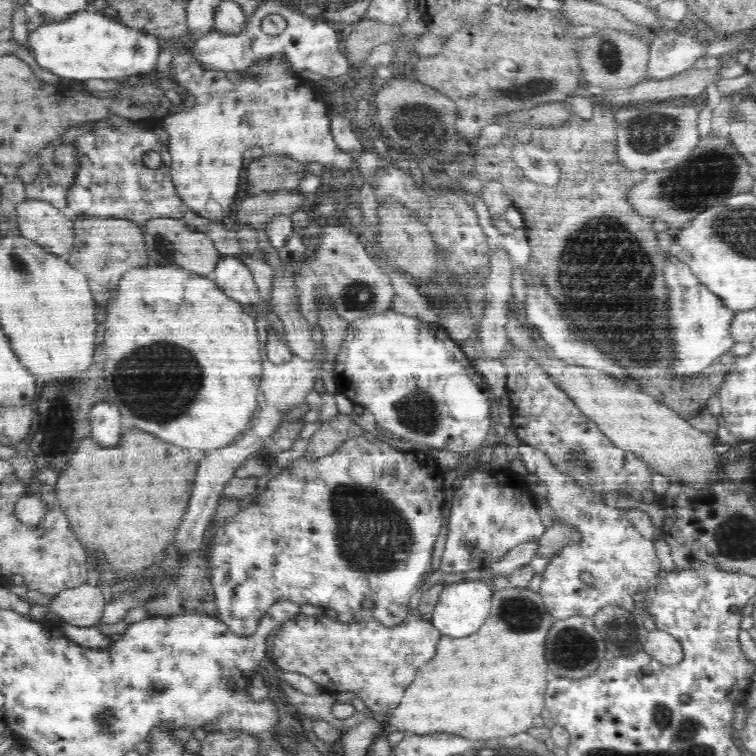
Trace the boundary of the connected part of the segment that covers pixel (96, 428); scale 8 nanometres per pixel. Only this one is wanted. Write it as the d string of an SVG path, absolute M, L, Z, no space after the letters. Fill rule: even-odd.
M98 402L89 410L91 438L100 446L118 446L122 440L122 422L120 412L110 402Z

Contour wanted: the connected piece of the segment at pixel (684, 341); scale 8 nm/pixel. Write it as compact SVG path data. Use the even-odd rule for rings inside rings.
M672 256L666 260L663 270L664 284L669 291L667 306L670 334L676 352L672 370L679 378L699 376L706 366L732 348L734 341L730 325L736 312L726 308L722 299L704 286L685 262Z

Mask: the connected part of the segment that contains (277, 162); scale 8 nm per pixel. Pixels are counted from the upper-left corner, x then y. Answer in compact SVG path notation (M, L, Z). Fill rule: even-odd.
M276 153L264 154L259 159L247 161L246 175L250 192L260 194L280 189L294 191L309 173L306 165L306 162Z

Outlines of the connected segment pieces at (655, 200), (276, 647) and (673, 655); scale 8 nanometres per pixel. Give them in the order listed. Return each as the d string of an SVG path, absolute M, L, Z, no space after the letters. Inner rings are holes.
M708 134L697 144L690 158L682 162L682 166L674 166L674 170L650 172L646 180L630 190L628 198L640 216L662 220L670 228L682 228L692 222L696 214L718 204L720 200L728 199L728 196L738 192L749 192L754 179L752 167L727 136Z
M412 610L395 627L380 625L376 617L369 617L363 621L340 622L334 614L326 611L315 617L300 613L277 629L277 634L272 640L272 658L280 670L298 672L311 678L320 686L319 690L322 693L332 695L338 692L353 692L364 701L366 711L370 715L388 715L400 704L404 691L411 685L418 669L435 655L441 636L429 617L422 618L419 612Z
M660 629L648 633L643 650L660 664L678 665L683 659L683 648L678 639Z

